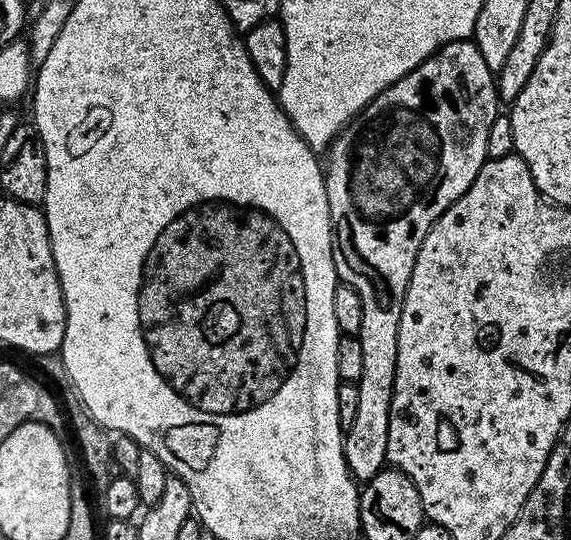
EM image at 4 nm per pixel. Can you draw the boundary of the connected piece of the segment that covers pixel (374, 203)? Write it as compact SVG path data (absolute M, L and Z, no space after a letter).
M474 39L454 40L453 43L447 44L439 51L434 52L425 62L421 62L421 66L409 70L409 74L405 74L405 78L401 78L397 82L393 82L393 86L381 90L381 94L377 94L377 98L373 98L373 102L366 104L363 107L363 111L331 141L326 149L325 179L327 182L327 197L329 198L333 240L337 245L335 275L342 283L353 286L353 290L357 290L357 294L361 298L361 306L363 307L361 330L358 334L361 342L363 366L361 378L357 382L361 399L357 401L357 418L353 418L353 422L346 425L343 438L345 462L356 481L366 482L372 480L387 464L389 410L391 409L393 382L395 381L395 371L397 370L397 330L401 326L401 306L405 302L409 278L413 274L413 262L417 262L417 250L421 250L421 242L425 242L425 234L429 234L429 230L435 225L437 218L441 218L441 214L445 214L445 210L449 206L453 206L453 202L457 202L461 198L461 194L465 194L465 190L469 190L473 178L477 178L481 166L487 160L489 126L493 126L495 119L501 115L501 108L499 108L501 107L501 101L499 92L495 88L496 79L496 73L491 72L489 66L485 66L485 58L481 58L481 50L477 50Z

